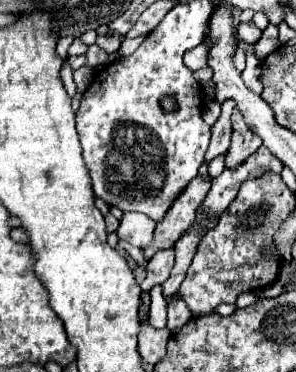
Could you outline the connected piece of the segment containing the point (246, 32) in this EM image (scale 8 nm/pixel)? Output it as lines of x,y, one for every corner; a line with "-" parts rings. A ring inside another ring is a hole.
254,22
240,24
240,26
236,28
236,32
238,32
238,38
244,40
244,42
248,42
248,44
256,44
256,42
260,40
260,36
262,36
262,30
256,28

